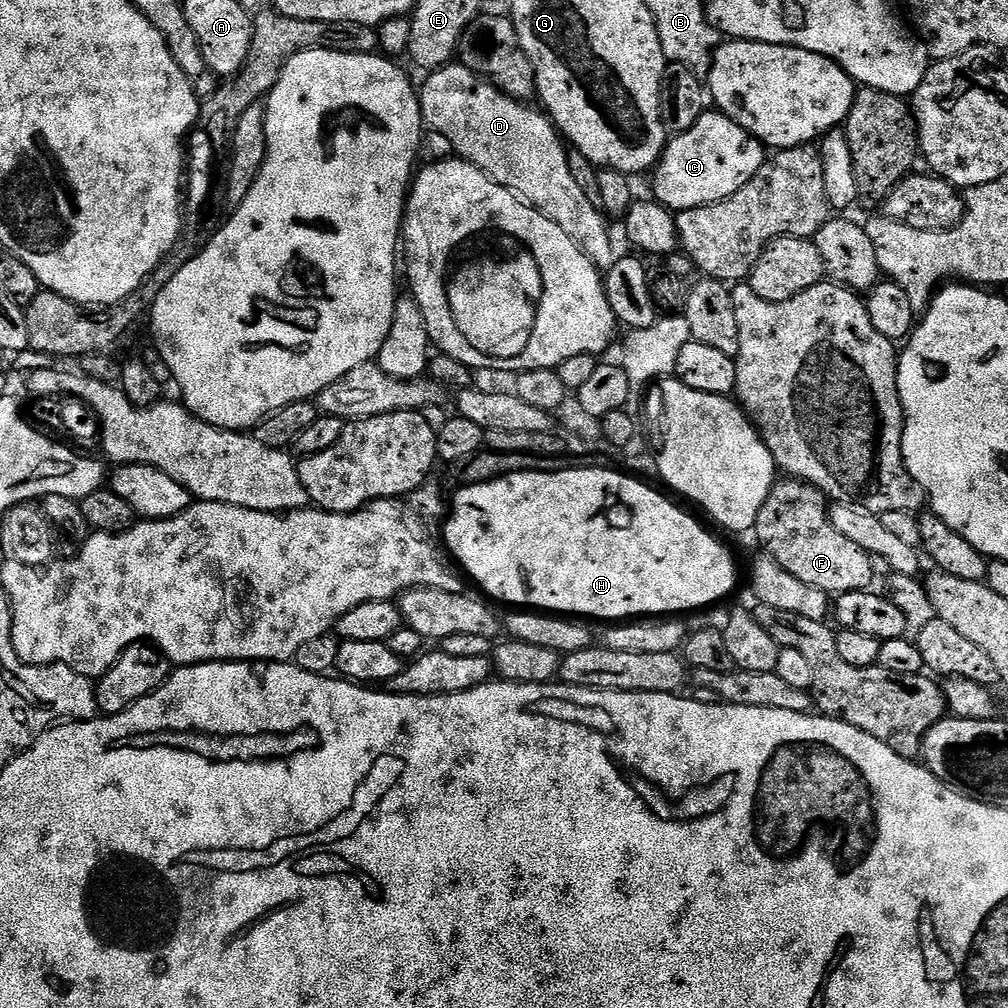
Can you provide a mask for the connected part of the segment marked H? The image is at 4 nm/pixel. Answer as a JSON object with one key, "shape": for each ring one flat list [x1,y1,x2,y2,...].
{"shape":[[612,468,598,470,566,470,565,472,515,472,509,476,499,476,497,480,487,480,481,484,466,484,456,497,451,497,450,511,442,524,444,540,452,551,452,556,468,571,467,579,477,584,485,597,505,600,512,606,527,606,532,610,543,610,548,614,571,614,576,618,597,616,608,622,624,622,629,618,664,618,669,614,684,614,707,604,724,600,736,588,736,564,732,556,691,516,676,504,671,504,660,492,655,492,648,484,623,476]]}

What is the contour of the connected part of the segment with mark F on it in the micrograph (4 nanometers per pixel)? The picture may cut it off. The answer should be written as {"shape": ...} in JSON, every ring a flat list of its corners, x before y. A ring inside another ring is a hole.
{"shape":[[780,478,772,485,766,502,762,502,762,510,758,510,758,518,754,529,754,536,760,539,760,544,765,553,782,566,794,578,806,582,806,586,818,586,818,590,829,594,841,594,844,592,862,591,871,589,873,557,869,556,858,542,850,542,843,534,838,534,828,517,829,501,823,492,804,480,795,478]]}

